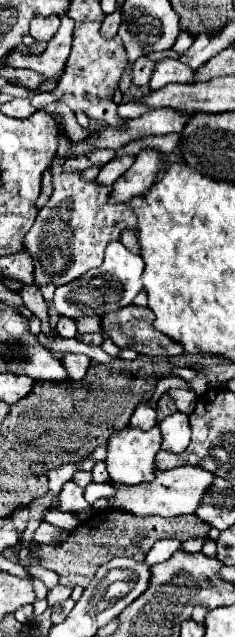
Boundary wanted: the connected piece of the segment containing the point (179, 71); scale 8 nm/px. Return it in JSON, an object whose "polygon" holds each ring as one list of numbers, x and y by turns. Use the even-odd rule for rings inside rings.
{"polygon":[[161,60,155,64,153,78,149,82,151,90,159,90,169,82,181,82,181,84,193,84,195,82,195,70,179,60]]}

